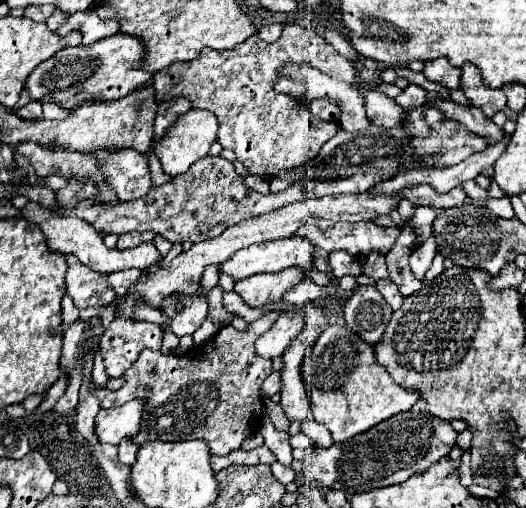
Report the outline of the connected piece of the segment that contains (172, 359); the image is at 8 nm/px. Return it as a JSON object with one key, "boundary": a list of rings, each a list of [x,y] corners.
{"boundary":[[[279,310],[265,312],[255,322],[249,322],[243,332],[227,324],[213,338],[213,348],[211,342],[205,342],[201,346],[193,346],[185,356],[165,354],[161,350],[143,350],[137,362],[127,368],[127,384],[121,390],[111,392],[97,388],[93,394],[97,394],[101,408],[121,406],[131,398],[147,400],[141,430],[133,438],[137,444],[145,444],[149,440],[205,440],[213,454],[225,456],[239,448],[241,442],[255,434],[261,426],[261,382],[273,372],[273,362],[257,356],[255,340],[263,336],[279,316]]]}

